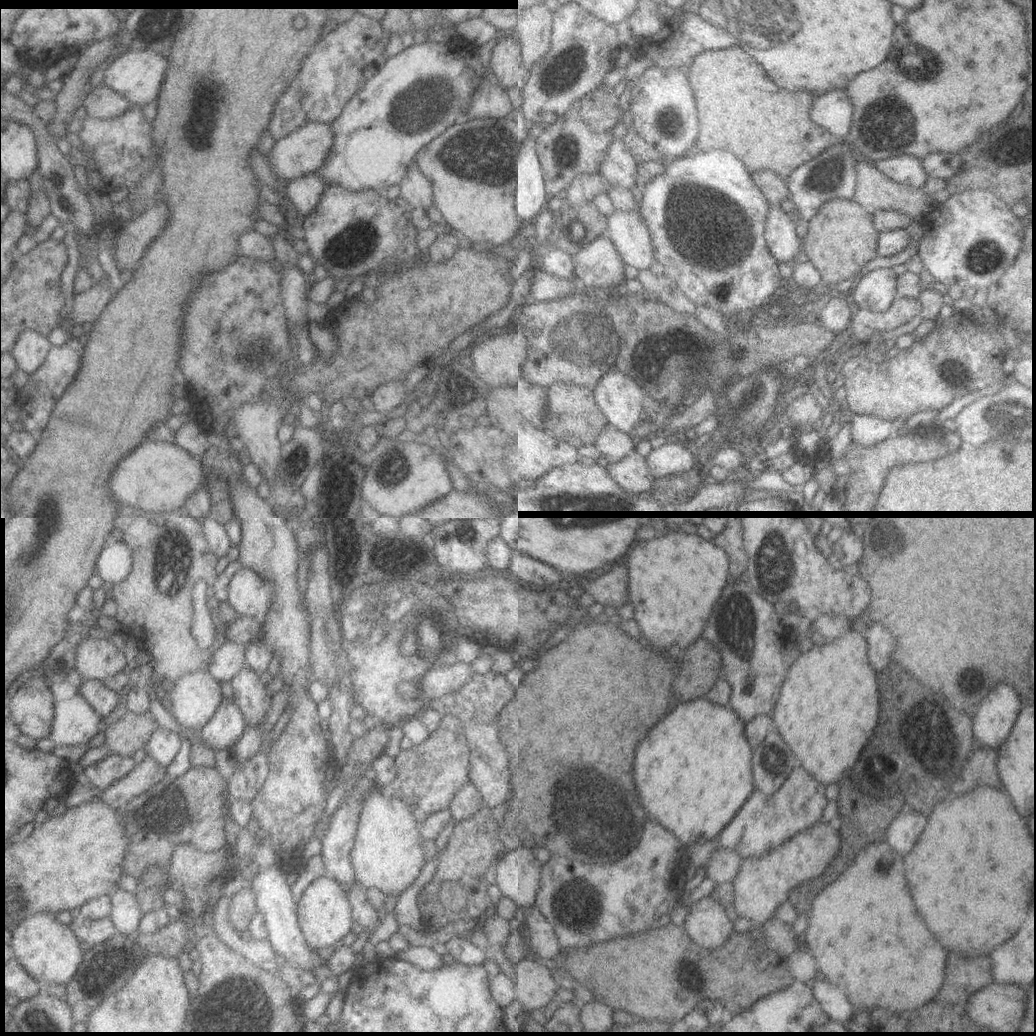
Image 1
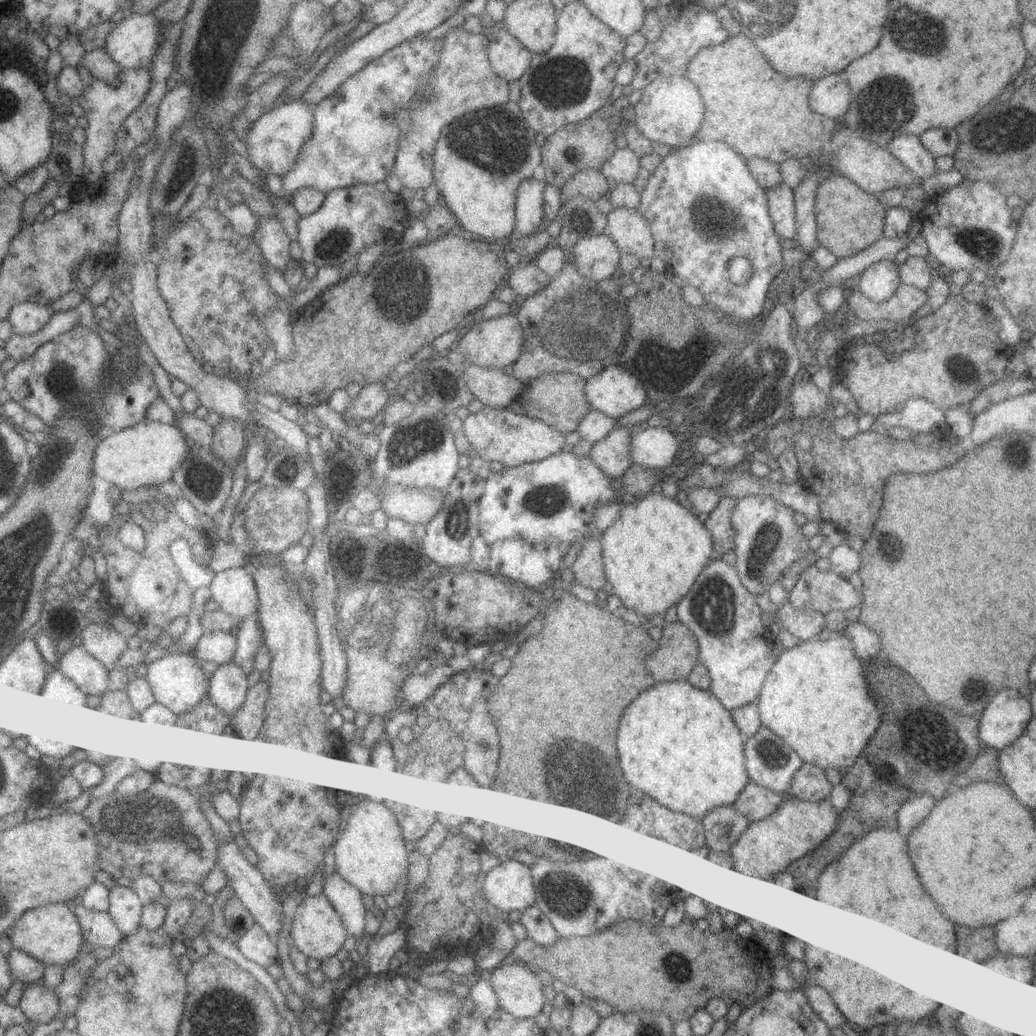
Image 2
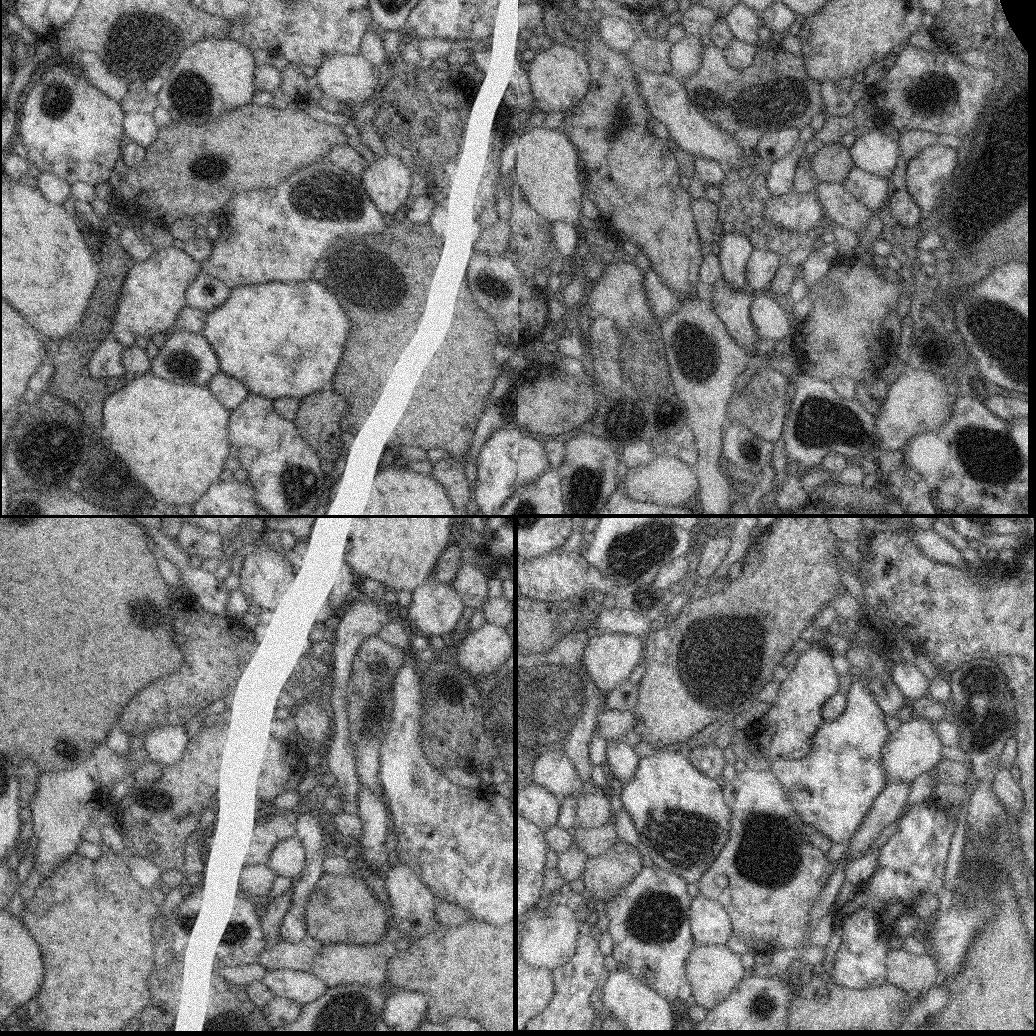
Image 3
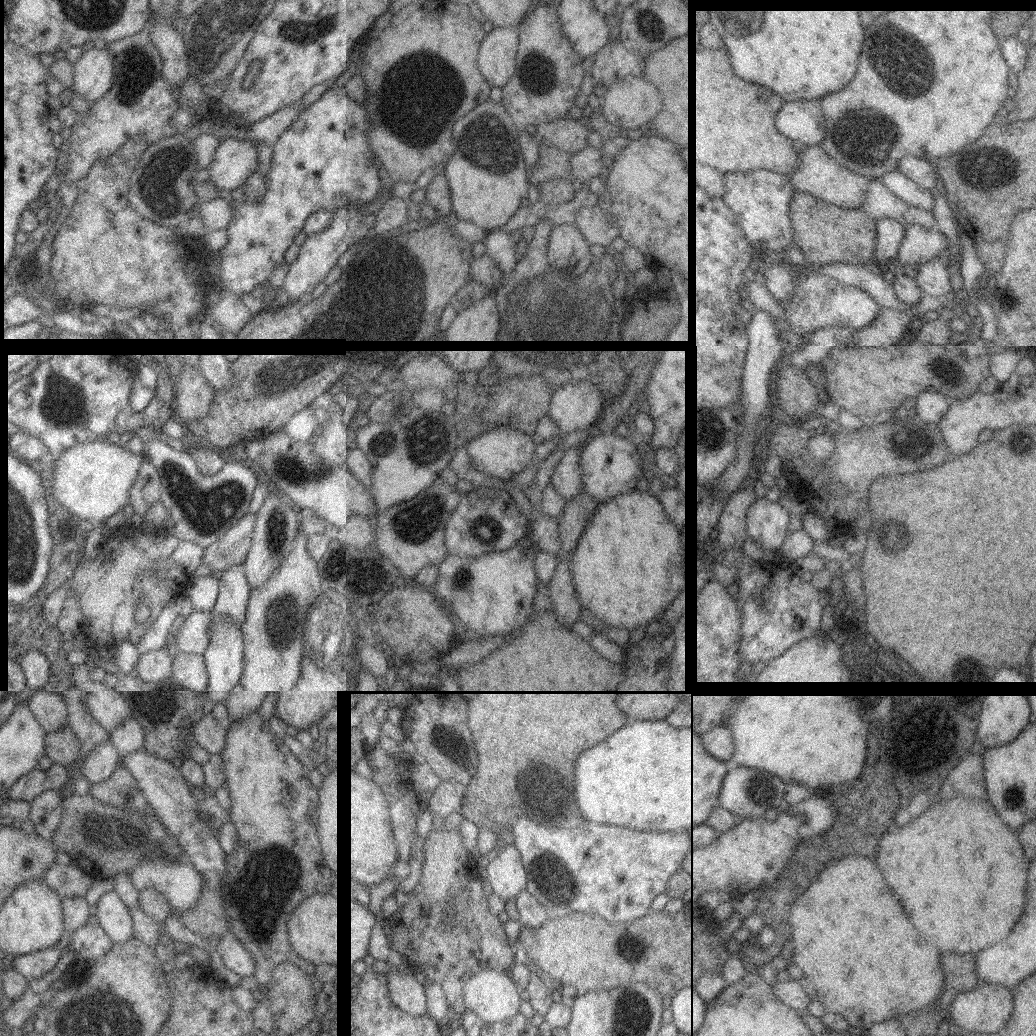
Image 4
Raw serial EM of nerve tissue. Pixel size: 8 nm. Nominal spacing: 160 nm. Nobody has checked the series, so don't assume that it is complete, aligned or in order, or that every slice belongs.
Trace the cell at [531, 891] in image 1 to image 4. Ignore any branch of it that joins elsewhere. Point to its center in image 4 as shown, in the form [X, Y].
[506, 872]

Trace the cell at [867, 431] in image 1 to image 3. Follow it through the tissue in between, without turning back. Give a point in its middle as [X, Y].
[164, 745]

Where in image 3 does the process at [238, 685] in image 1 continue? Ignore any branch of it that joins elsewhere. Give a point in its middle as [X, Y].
[732, 305]

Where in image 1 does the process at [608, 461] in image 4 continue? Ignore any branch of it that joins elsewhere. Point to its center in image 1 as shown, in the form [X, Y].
[672, 459]

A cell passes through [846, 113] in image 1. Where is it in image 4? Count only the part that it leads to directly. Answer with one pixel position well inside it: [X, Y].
[802, 123]

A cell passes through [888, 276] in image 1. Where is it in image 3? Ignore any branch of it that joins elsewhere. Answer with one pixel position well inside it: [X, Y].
[289, 859]

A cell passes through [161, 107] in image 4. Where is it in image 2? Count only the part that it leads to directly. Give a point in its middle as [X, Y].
[106, 107]

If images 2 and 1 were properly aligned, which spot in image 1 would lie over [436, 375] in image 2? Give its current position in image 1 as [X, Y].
[438, 381]

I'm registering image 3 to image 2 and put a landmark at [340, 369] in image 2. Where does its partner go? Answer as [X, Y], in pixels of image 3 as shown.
[741, 579]

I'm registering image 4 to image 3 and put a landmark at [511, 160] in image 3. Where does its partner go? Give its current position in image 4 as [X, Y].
[415, 876]

